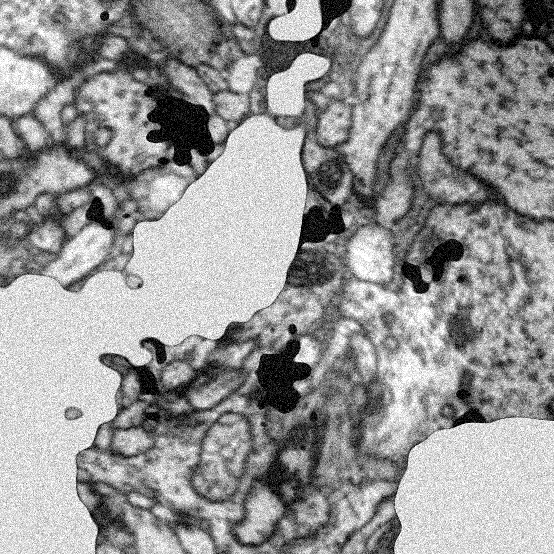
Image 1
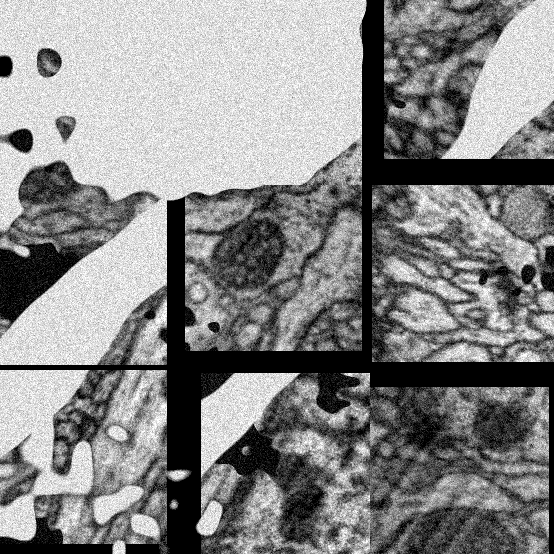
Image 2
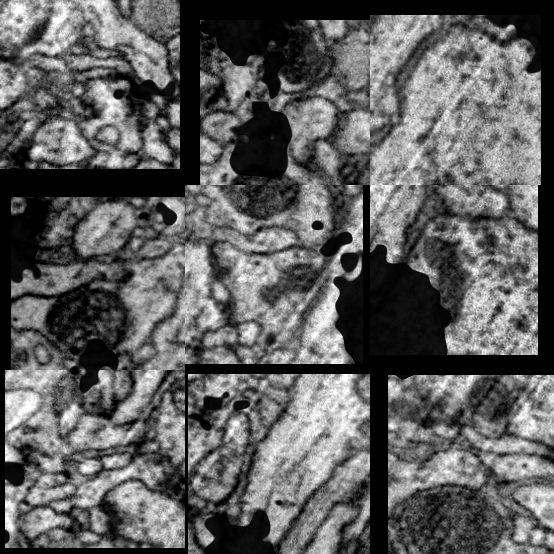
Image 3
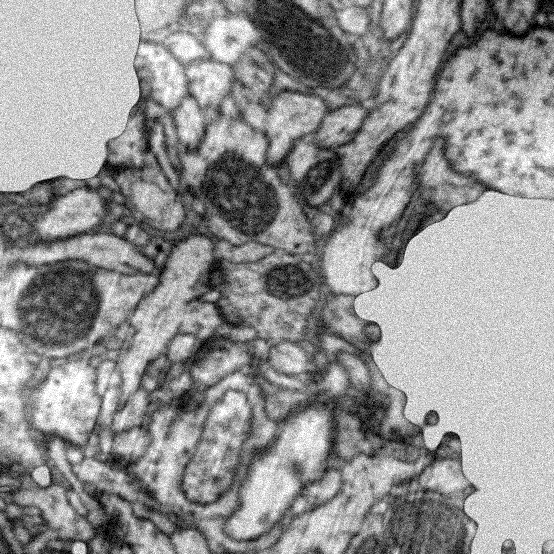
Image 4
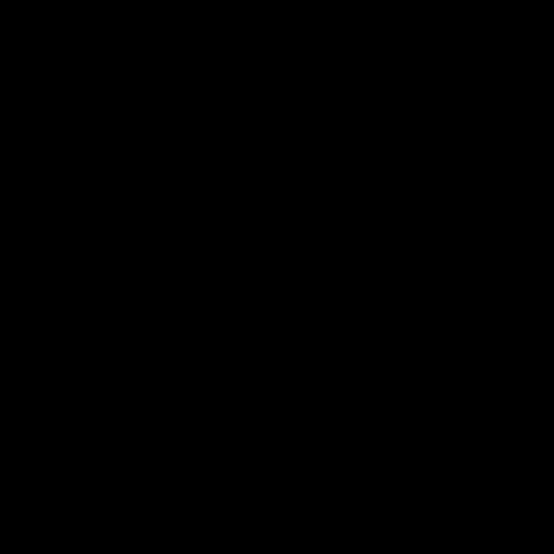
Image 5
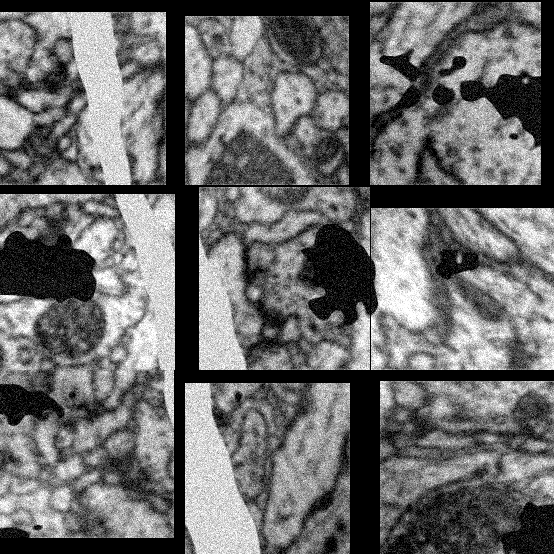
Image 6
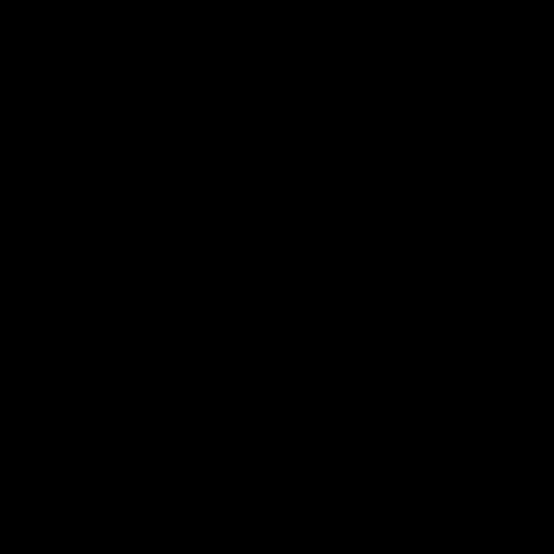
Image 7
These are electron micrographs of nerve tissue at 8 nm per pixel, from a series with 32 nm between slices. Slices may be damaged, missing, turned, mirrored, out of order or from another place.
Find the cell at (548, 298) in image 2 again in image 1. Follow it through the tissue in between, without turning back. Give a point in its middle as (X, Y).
(216, 129)

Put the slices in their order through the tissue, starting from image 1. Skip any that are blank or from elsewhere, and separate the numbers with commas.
1, 4, 6, 3, 2

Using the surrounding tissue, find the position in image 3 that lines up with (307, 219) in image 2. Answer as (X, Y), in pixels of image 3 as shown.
(157, 286)

